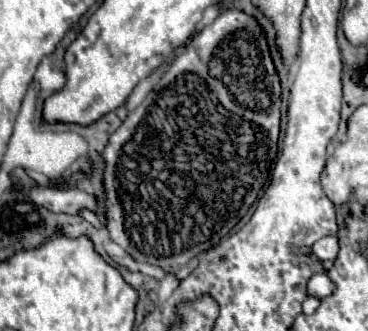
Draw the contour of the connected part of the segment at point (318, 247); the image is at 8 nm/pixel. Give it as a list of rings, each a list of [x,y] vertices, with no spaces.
[[[326,236],[322,240],[318,240],[312,246],[312,254],[318,256],[320,260],[334,260],[338,254],[338,238],[336,236]]]

